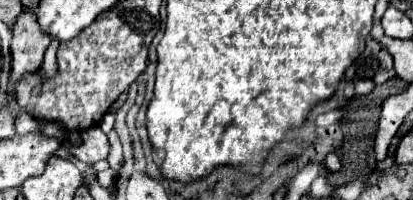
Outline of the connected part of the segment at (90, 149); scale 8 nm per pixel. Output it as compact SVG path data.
M91 127L89 131L81 133L81 143L71 147L71 155L75 155L79 161L85 161L89 165L105 159L109 153L107 135L99 127Z

